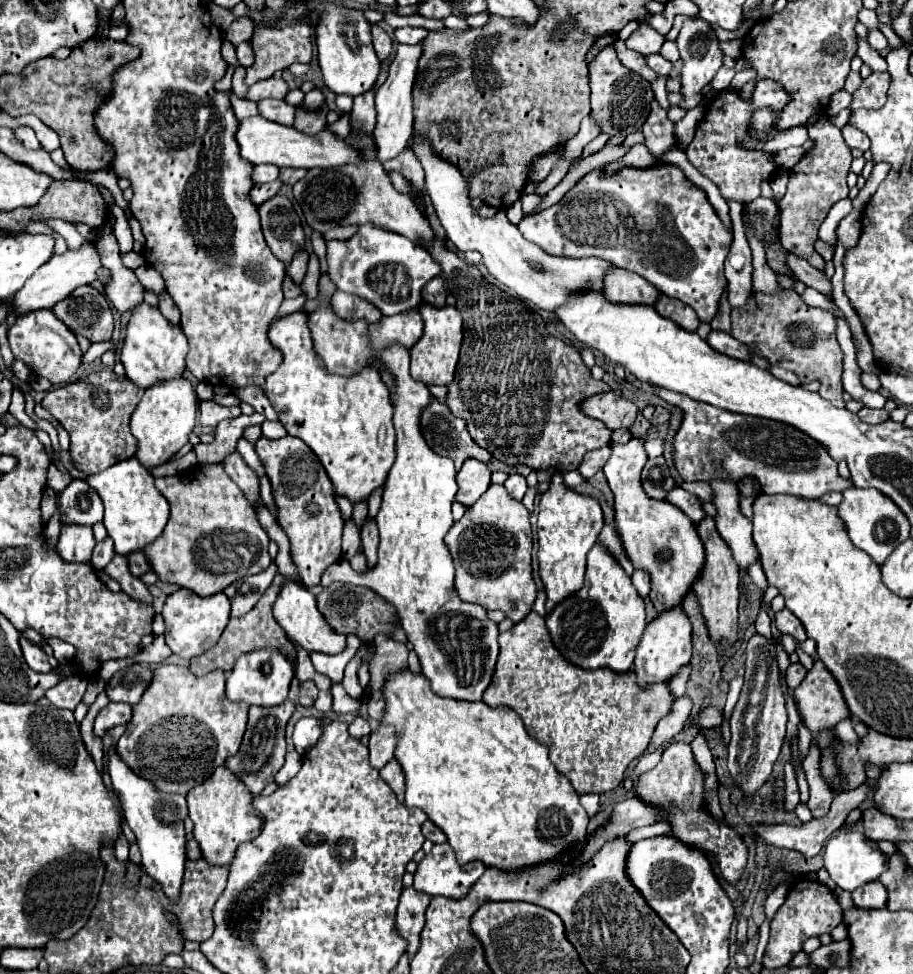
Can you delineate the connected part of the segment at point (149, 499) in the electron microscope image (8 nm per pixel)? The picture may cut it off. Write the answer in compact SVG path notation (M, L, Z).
M128 458L120 464L114 464L104 472L88 476L86 480L92 488L98 490L104 502L102 522L108 530L108 536L114 540L116 552L132 554L132 552L144 550L162 534L170 516L170 504L154 486L154 478L150 470L144 468L136 458Z

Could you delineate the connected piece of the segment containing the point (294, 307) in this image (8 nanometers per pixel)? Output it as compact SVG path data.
M301 294L298 298L295 299L284 299L275 319L281 318L282 316L286 316L288 314L292 314L298 310L301 310L302 306L304 306L306 301L307 298L304 294Z

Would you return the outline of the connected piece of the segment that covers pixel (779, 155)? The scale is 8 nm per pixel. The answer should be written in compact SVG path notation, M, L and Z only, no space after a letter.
M788 148L788 150L776 152L774 160L776 160L776 164L778 164L780 168L790 170L790 168L800 160L800 156L802 156L802 154L804 154L804 150L802 150L802 148Z

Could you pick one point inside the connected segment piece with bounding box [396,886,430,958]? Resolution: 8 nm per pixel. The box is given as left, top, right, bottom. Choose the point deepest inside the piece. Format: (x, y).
(410, 917)

